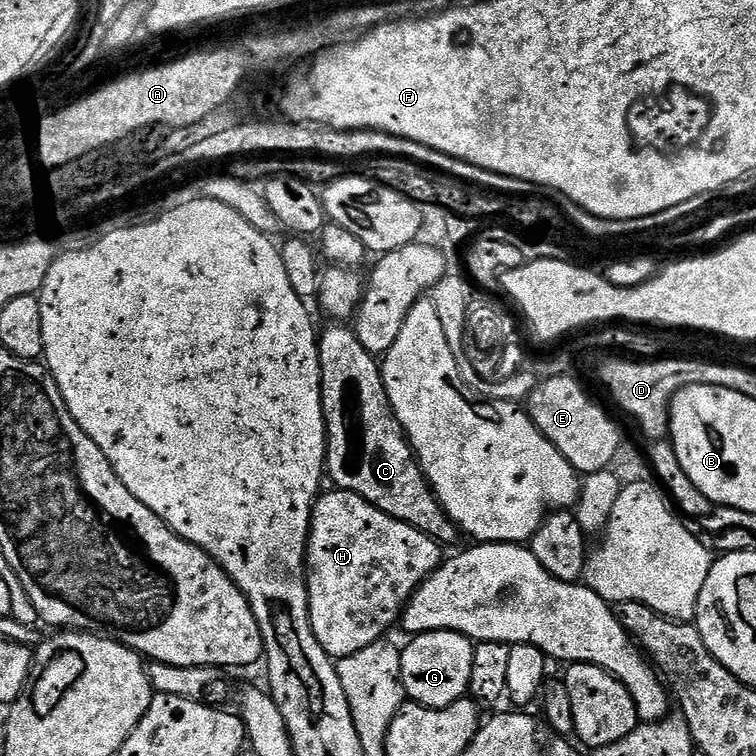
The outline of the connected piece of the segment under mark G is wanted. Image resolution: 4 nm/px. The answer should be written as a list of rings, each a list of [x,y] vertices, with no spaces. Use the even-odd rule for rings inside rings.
[[[422,632],[411,637],[401,651],[401,682],[409,701],[427,708],[445,708],[468,696],[470,670],[474,666],[474,644],[460,632]]]

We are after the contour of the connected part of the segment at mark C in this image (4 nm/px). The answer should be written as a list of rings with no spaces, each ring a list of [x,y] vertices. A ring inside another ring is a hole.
[[[336,322],[319,333],[320,346],[320,389],[322,390],[322,406],[324,421],[328,431],[328,463],[327,475],[333,480],[337,489],[353,492],[366,502],[378,506],[390,518],[398,518],[426,534],[441,546],[452,544],[458,537],[456,523],[444,512],[444,507],[436,500],[432,487],[424,478],[420,463],[416,461],[416,453],[408,442],[408,435],[398,422],[394,410],[390,406],[390,398],[386,394],[384,373],[377,357],[362,346],[355,331],[347,323]]]

